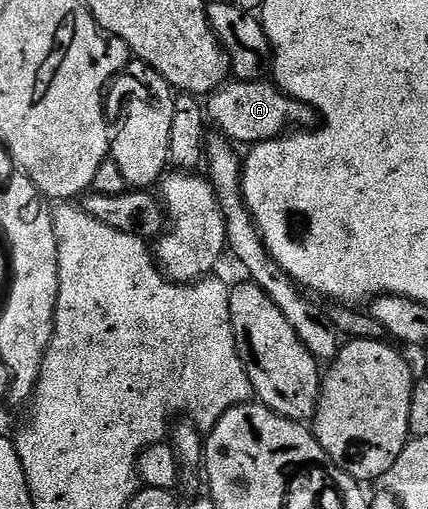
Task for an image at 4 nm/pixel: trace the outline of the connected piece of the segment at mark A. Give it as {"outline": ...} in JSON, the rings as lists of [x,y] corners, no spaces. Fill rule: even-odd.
{"outline":[[[268,80],[258,82],[229,81],[211,95],[206,102],[206,118],[221,130],[225,139],[236,142],[268,142],[281,137],[293,128],[308,128],[317,121],[318,115],[311,106],[288,97],[279,86]]]}

